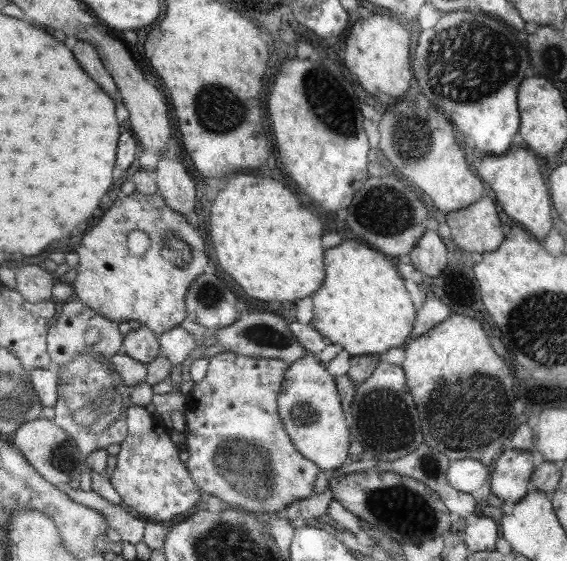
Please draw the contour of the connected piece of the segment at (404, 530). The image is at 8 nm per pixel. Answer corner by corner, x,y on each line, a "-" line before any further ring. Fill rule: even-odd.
367,471
340,474
329,479
329,486
336,499
363,521
369,521
377,530
403,545
423,545
428,540
450,531
451,511
435,490
412,477
405,477
393,471

